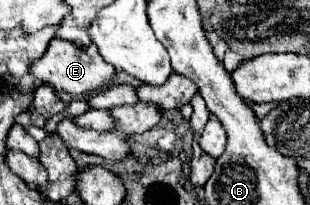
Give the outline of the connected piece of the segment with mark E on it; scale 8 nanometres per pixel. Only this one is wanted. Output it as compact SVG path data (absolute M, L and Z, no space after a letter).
M54 38L46 50L46 54L38 60L38 62L32 62L30 66L30 72L36 76L36 80L56 88L58 92L64 90L64 92L70 92L70 94L88 94L88 92L94 92L94 90L102 90L110 84L110 80L114 78L116 70L114 66L108 66L108 62L102 62L102 56L98 54L98 48L94 44L90 46L84 46L84 48L78 48L74 42L66 42L62 38Z

